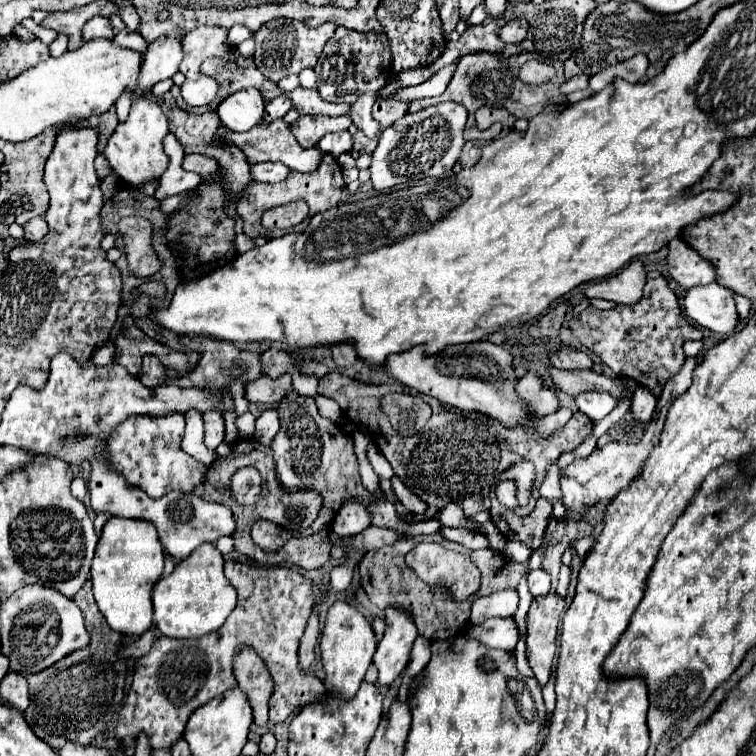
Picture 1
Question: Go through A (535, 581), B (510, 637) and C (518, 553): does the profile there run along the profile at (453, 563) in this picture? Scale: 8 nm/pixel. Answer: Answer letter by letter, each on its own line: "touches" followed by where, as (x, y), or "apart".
A: apart
B: apart
C: apart

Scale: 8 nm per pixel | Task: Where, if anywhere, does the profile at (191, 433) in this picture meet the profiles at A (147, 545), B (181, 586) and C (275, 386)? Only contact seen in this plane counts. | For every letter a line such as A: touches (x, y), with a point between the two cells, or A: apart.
A: apart
B: apart
C: apart

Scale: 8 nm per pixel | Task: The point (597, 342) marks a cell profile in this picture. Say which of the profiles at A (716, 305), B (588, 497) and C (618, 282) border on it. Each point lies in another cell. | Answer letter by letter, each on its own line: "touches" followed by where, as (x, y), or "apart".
A: touches (691, 321)
B: touches (671, 377)
C: touches (641, 295)

